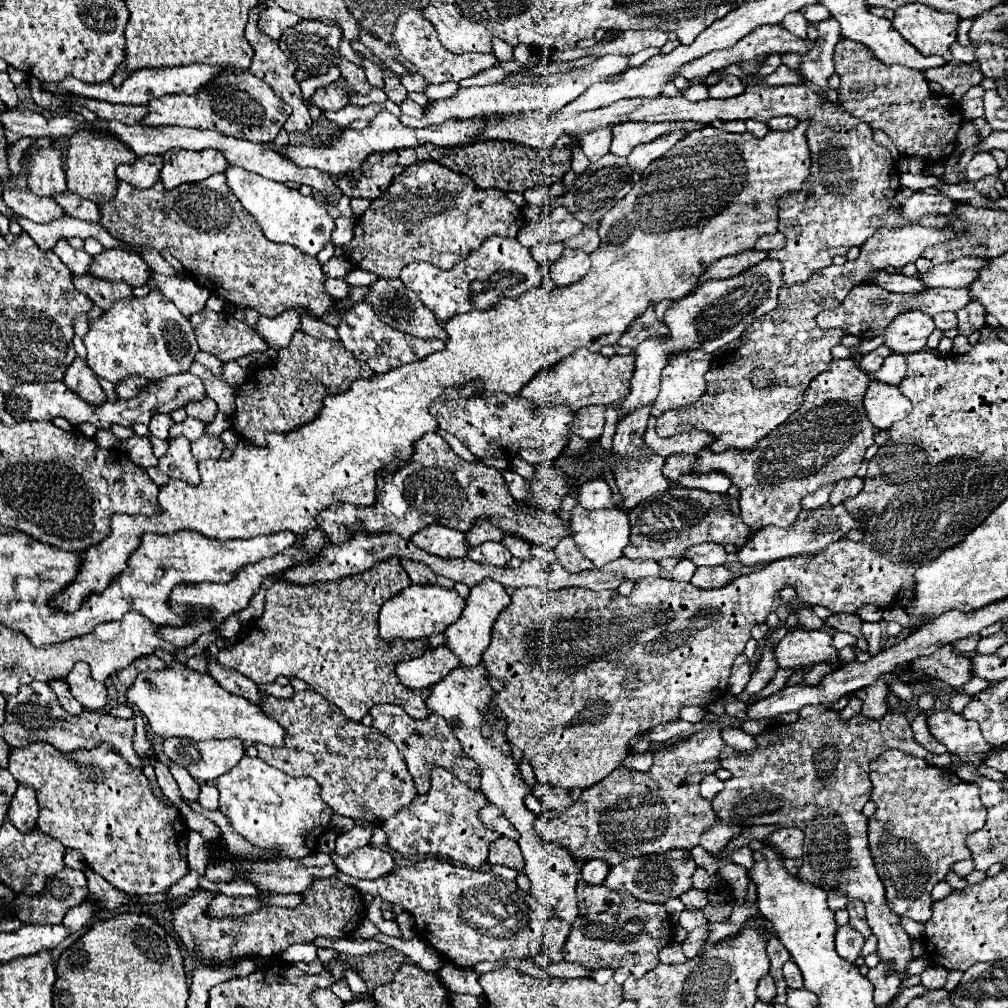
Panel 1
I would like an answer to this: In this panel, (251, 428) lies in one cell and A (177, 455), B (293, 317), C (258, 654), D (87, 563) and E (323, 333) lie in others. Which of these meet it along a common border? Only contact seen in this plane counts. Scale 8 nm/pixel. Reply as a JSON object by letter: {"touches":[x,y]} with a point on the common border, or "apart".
{"A":"apart","B":{"touches":[290,341]},"C":"apart","D":{"touches":[309,421]},"E":{"touches":[317,337]}}

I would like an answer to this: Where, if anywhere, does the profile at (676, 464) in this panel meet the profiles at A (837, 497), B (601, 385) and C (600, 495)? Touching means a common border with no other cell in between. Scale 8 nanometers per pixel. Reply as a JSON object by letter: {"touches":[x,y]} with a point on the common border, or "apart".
{"A":"apart","B":"apart","C":"apart"}

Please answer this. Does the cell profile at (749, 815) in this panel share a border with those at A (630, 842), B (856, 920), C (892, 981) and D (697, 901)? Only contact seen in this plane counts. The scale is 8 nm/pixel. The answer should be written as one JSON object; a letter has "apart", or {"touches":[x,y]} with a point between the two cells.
{"A":{"touches":[719,756]},"B":{"touches":[865,912]},"C":{"touches":[893,967]},"D":"apart"}

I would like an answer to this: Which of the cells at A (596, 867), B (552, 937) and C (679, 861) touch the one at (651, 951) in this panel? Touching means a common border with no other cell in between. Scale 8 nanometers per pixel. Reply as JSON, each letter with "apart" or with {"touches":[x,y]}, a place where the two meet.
{"A":{"touches":[591,883]},"B":{"touches":[564,942]},"C":{"touches":[632,895]}}

